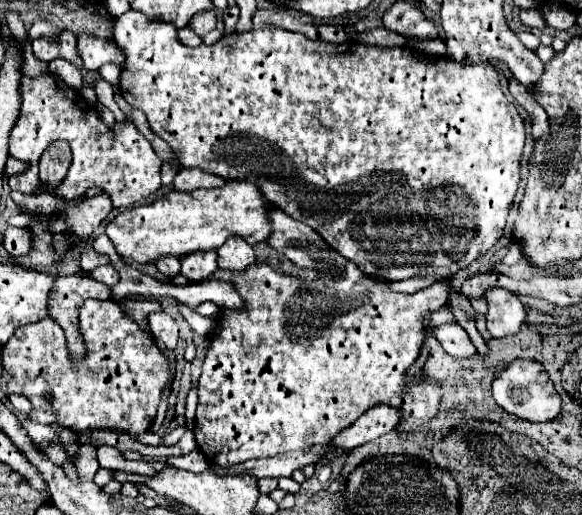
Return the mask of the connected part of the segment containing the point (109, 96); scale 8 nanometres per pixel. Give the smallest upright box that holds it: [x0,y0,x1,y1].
[96,77,124,123]

